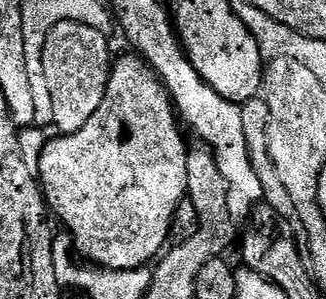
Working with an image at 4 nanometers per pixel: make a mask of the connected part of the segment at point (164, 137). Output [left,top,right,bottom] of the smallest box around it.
[36,53,188,270]

